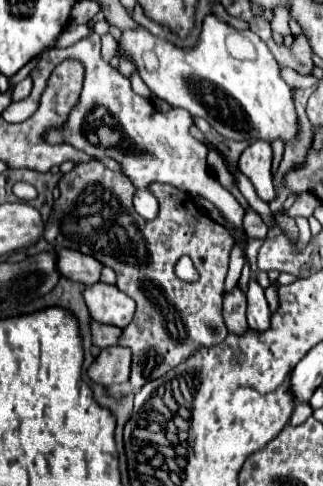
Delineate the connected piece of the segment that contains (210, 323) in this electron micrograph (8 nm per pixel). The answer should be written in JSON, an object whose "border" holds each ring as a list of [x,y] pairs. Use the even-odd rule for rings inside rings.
{"border":[[[99,161],[75,165],[73,171],[61,177],[59,189],[63,189],[63,195],[53,205],[43,235],[45,241],[51,243],[53,247],[81,251],[85,255],[95,257],[99,263],[111,267],[117,273],[115,287],[119,287],[137,303],[137,311],[131,325],[123,329],[117,341],[117,345],[127,347],[133,353],[131,375],[129,375],[129,383],[133,389],[139,389],[145,383],[163,377],[167,371],[175,369],[175,365],[187,361],[187,357],[191,357],[191,353],[195,353],[197,349],[207,345],[217,345],[227,337],[227,327],[221,315],[221,301],[223,301],[223,281],[227,275],[229,253],[233,249],[233,237],[227,233],[225,227],[215,223],[211,217],[201,215],[195,199],[189,193],[183,193],[173,185],[151,183],[149,189],[159,199],[161,209],[157,219],[145,221],[135,213],[131,203],[135,193],[133,183],[123,173],[115,173]],[[183,255],[191,257],[199,273],[199,281],[187,283],[179,281],[179,277],[175,275],[175,263]]]}

